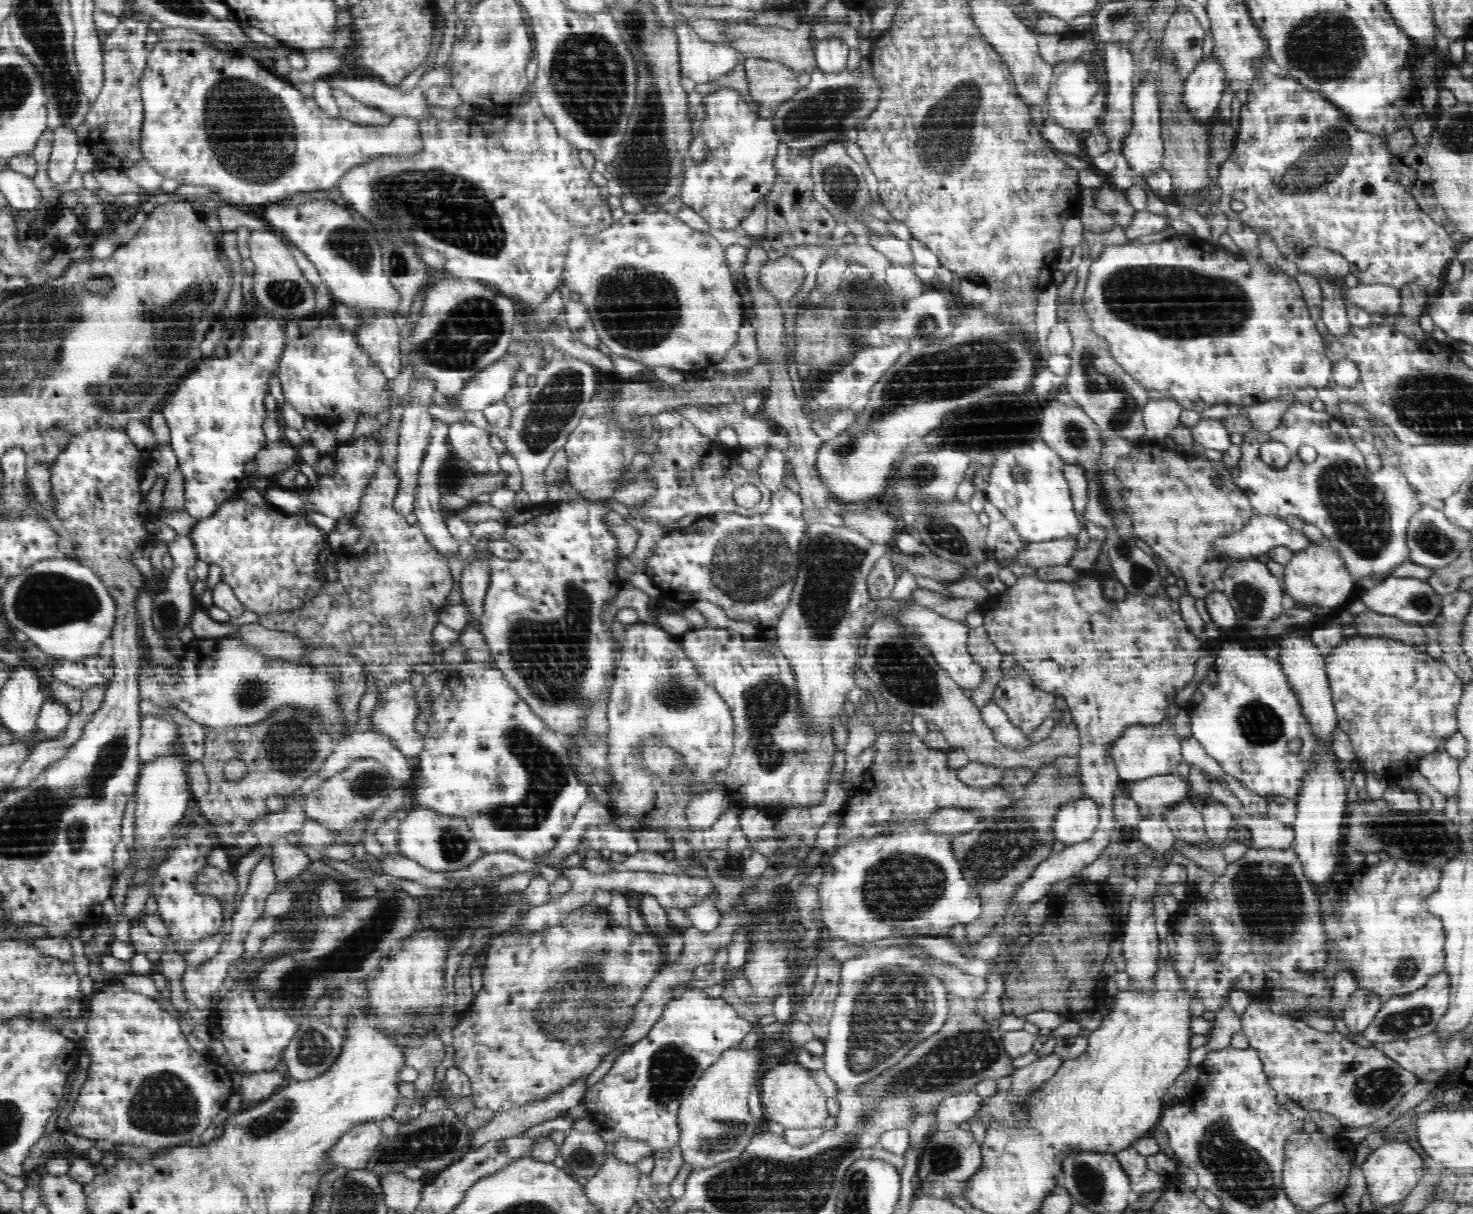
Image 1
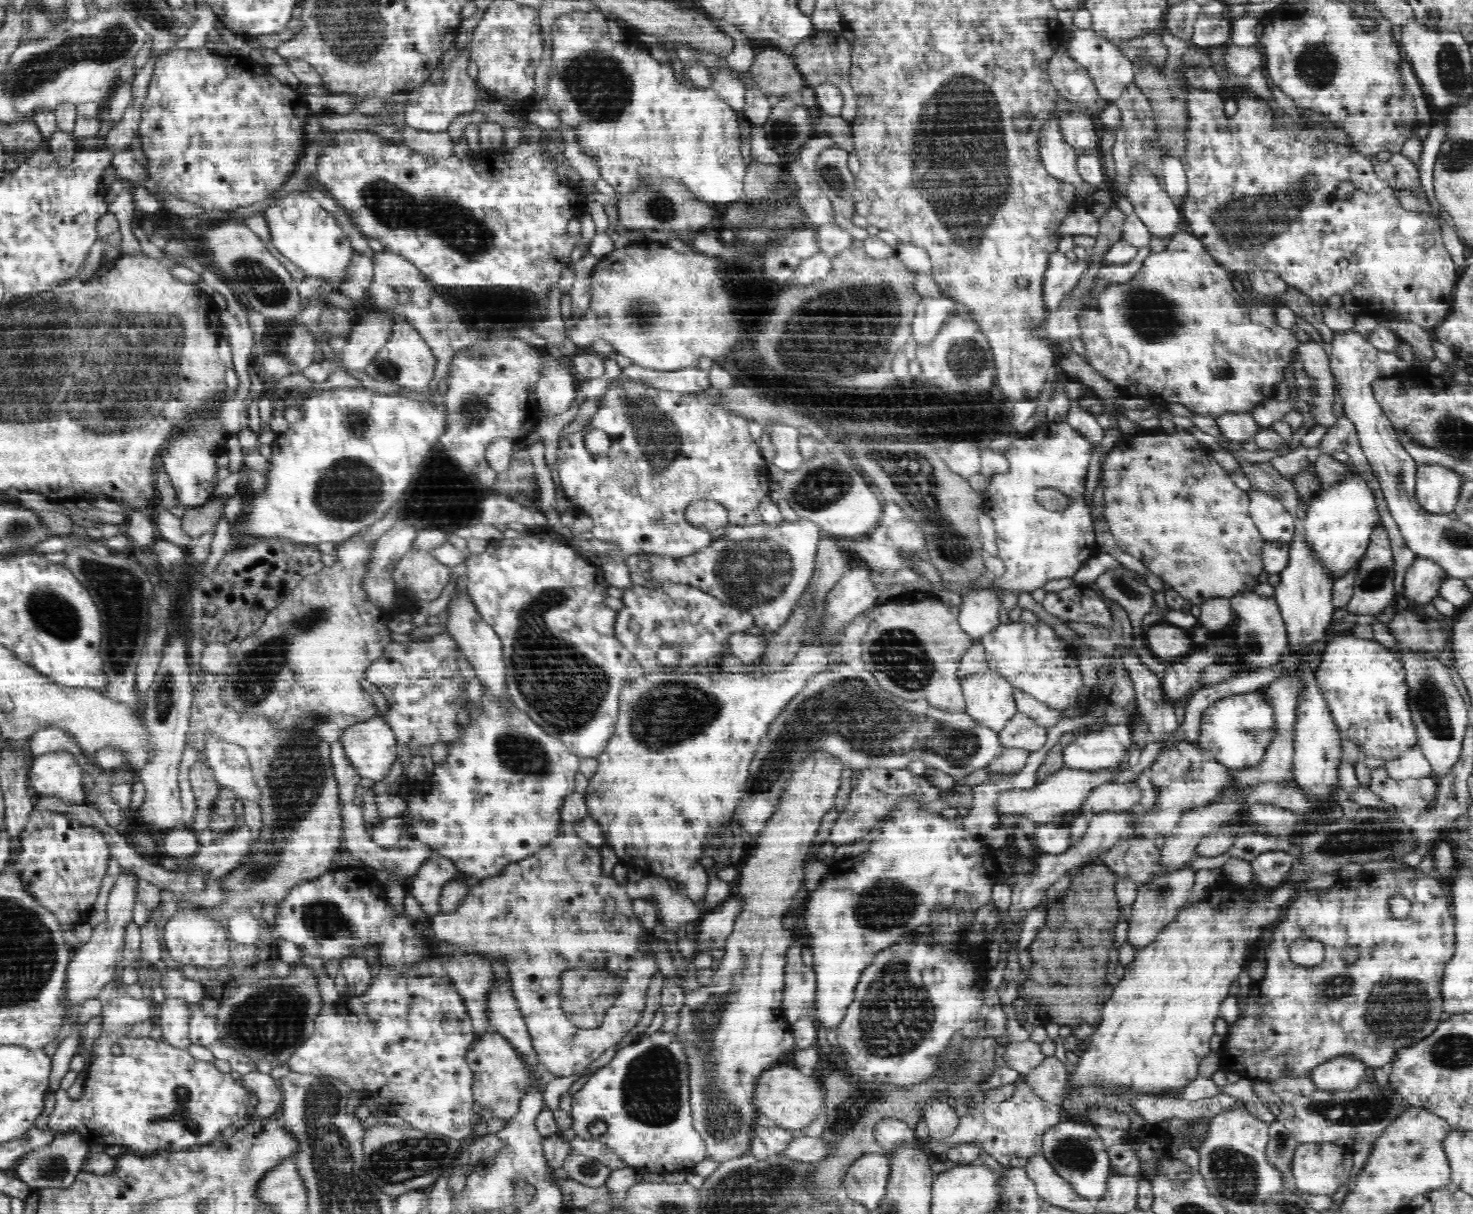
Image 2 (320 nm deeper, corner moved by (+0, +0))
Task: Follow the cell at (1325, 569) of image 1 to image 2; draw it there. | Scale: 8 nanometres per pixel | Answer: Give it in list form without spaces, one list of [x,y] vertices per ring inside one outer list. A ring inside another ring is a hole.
[[[1352,473],[1328,492],[1316,496],[1306,511],[1306,518],[1298,519],[1295,528],[1296,533],[1310,545],[1316,563],[1330,575],[1330,579],[1336,580],[1359,567],[1379,521],[1381,518],[1372,488],[1358,473]]]

